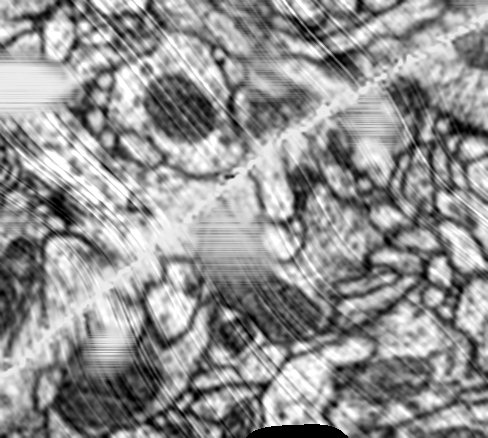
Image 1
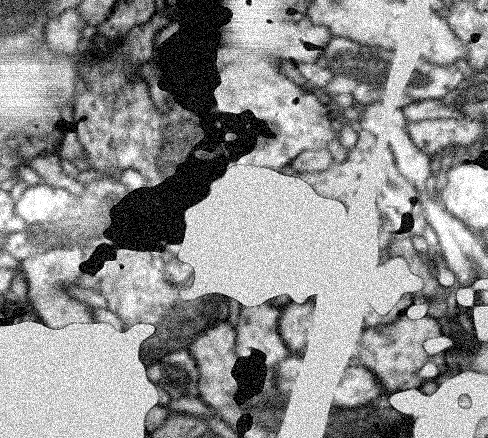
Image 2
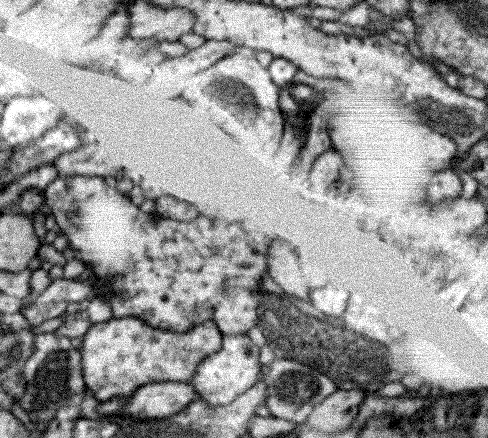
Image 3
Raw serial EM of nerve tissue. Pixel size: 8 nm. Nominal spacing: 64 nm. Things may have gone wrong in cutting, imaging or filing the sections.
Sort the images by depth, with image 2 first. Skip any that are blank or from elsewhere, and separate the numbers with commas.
2, 1, 3

